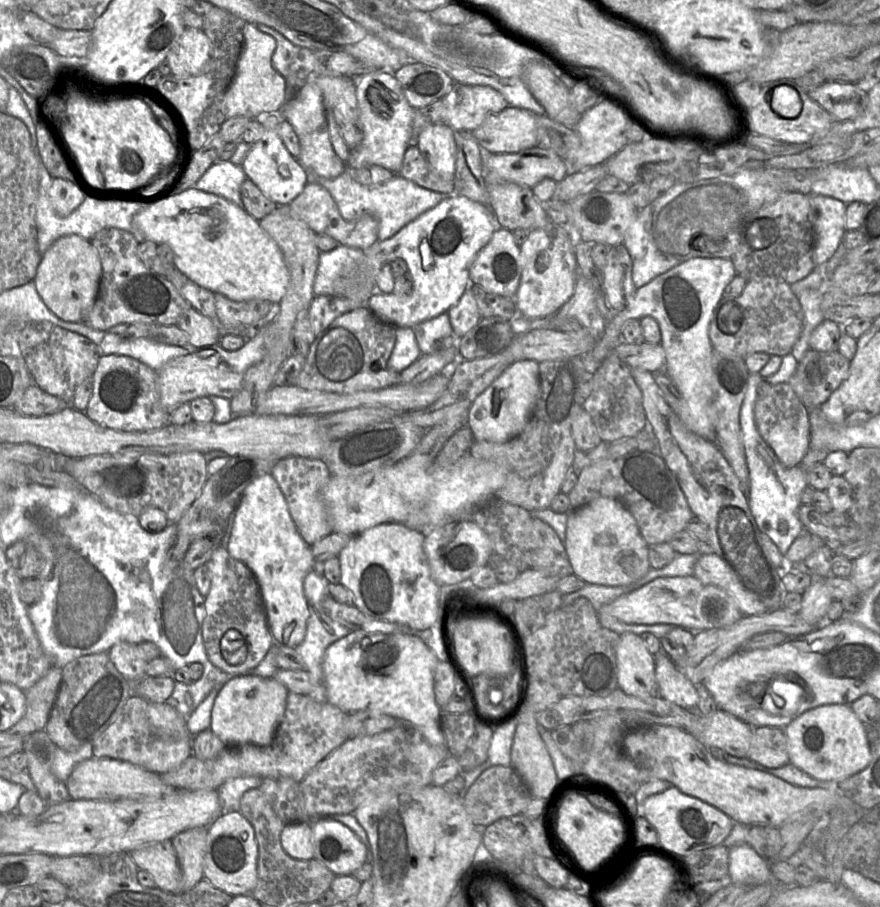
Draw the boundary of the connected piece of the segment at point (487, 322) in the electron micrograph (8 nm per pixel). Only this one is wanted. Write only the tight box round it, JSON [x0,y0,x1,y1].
[458,318,514,360]

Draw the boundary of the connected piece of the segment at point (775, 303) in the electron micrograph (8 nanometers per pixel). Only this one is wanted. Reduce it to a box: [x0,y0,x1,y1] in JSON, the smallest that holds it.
[708,277,804,358]

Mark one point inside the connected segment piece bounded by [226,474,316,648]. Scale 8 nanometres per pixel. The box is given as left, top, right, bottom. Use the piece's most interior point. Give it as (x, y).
(264, 536)

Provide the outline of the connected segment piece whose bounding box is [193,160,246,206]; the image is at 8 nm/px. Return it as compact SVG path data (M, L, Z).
M218 160L206 170L193 187L242 206L240 186L245 179L246 175L241 166L229 160Z

